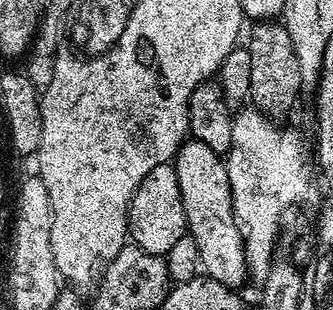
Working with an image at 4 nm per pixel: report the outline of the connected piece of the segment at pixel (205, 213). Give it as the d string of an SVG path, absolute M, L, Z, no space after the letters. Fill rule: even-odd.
M185 140L175 155L174 164L178 175L178 187L182 191L187 233L198 243L200 268L207 276L228 289L239 290L244 280L249 280L248 260L244 250L244 236L236 222L228 166L221 154L210 151L206 143Z

